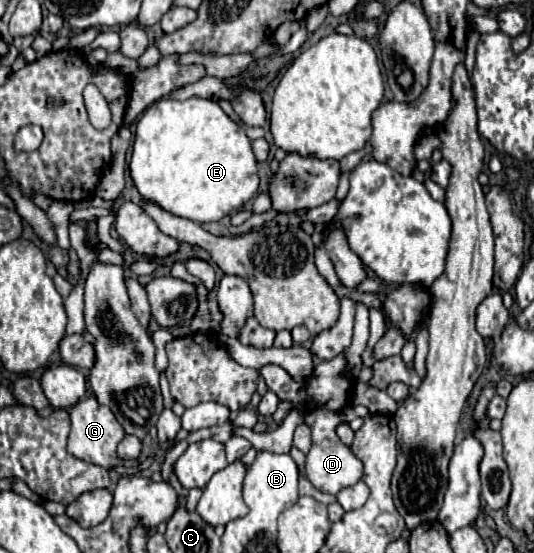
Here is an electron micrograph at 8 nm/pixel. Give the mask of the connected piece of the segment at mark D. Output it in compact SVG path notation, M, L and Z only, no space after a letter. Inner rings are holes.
M314 409L304 415L304 423L312 429L312 447L310 447L310 453L306 455L306 473L310 483L318 491L332 493L332 495L336 495L344 487L358 483L362 479L362 461L336 435L340 415L328 409Z

